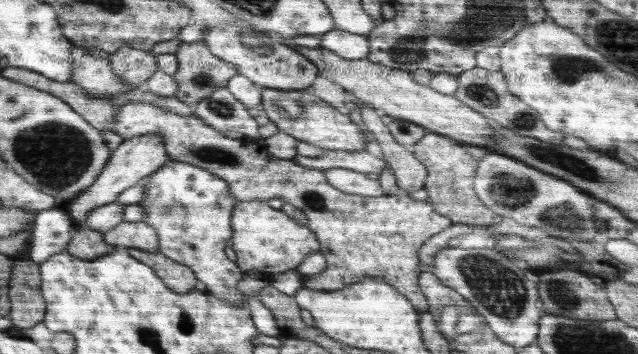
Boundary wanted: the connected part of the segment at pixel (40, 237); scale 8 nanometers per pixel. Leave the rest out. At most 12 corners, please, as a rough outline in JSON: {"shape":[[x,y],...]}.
{"shape":[[61,206],[37,212],[30,260],[65,252],[73,229]]}

